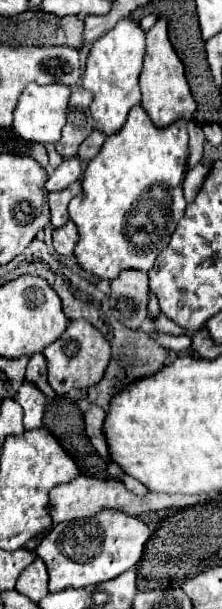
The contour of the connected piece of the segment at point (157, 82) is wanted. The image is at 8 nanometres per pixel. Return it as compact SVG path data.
M158 19L148 35L146 35L146 59L140 75L140 87L142 87L142 107L150 115L150 119L156 123L156 127L166 127L176 119L190 119L192 111L196 109L196 103L192 99L186 75L184 75L184 65L178 59L176 51L172 49L172 43L168 39L168 23L164 19Z

